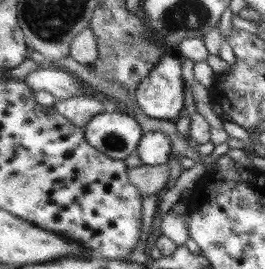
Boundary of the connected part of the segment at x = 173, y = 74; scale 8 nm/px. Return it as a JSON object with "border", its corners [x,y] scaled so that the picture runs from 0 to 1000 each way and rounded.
{"border":[[[619,204],[562,264],[562,275],[513,320],[498,364],[558,435],[664,450],[698,416],[698,390],[691,387],[698,323],[687,286],[687,230],[675,227],[668,204]]]}

